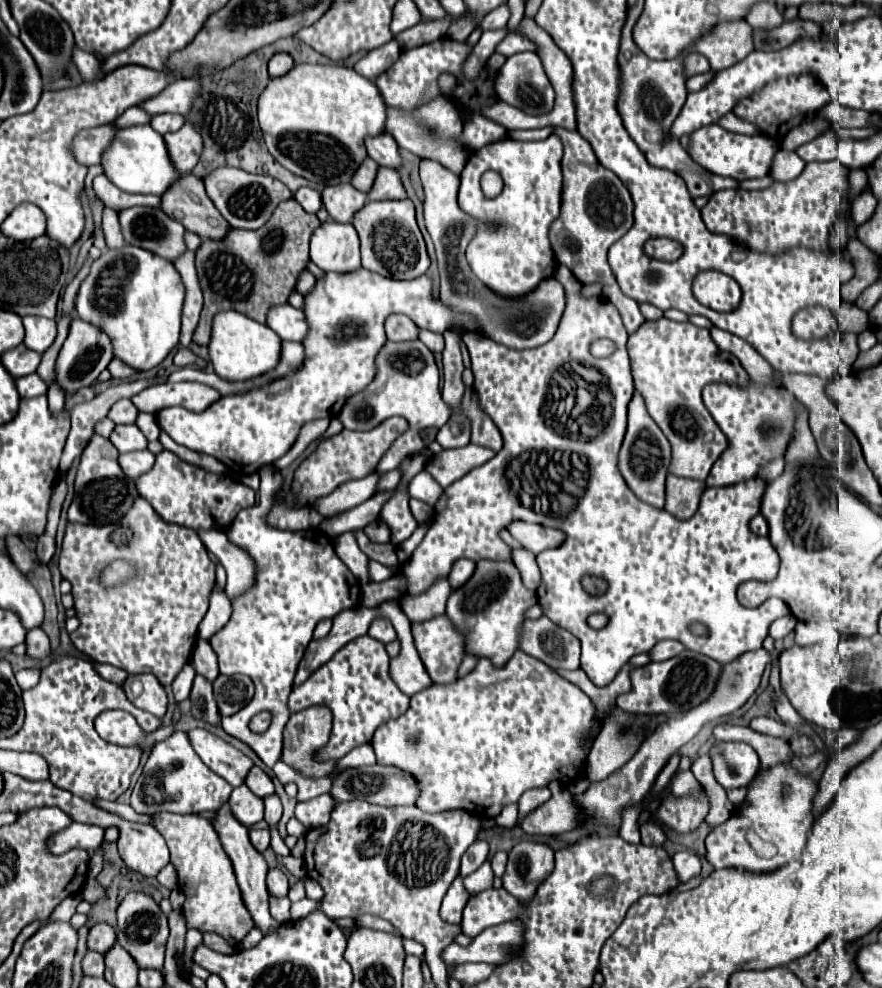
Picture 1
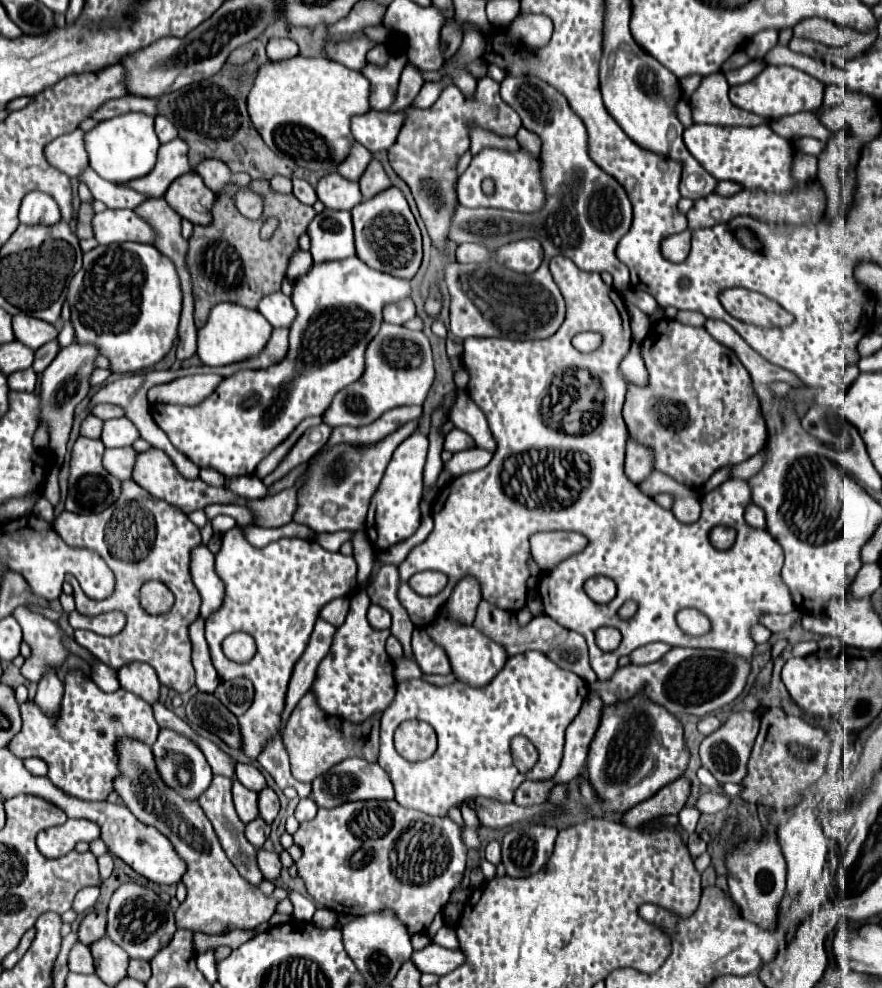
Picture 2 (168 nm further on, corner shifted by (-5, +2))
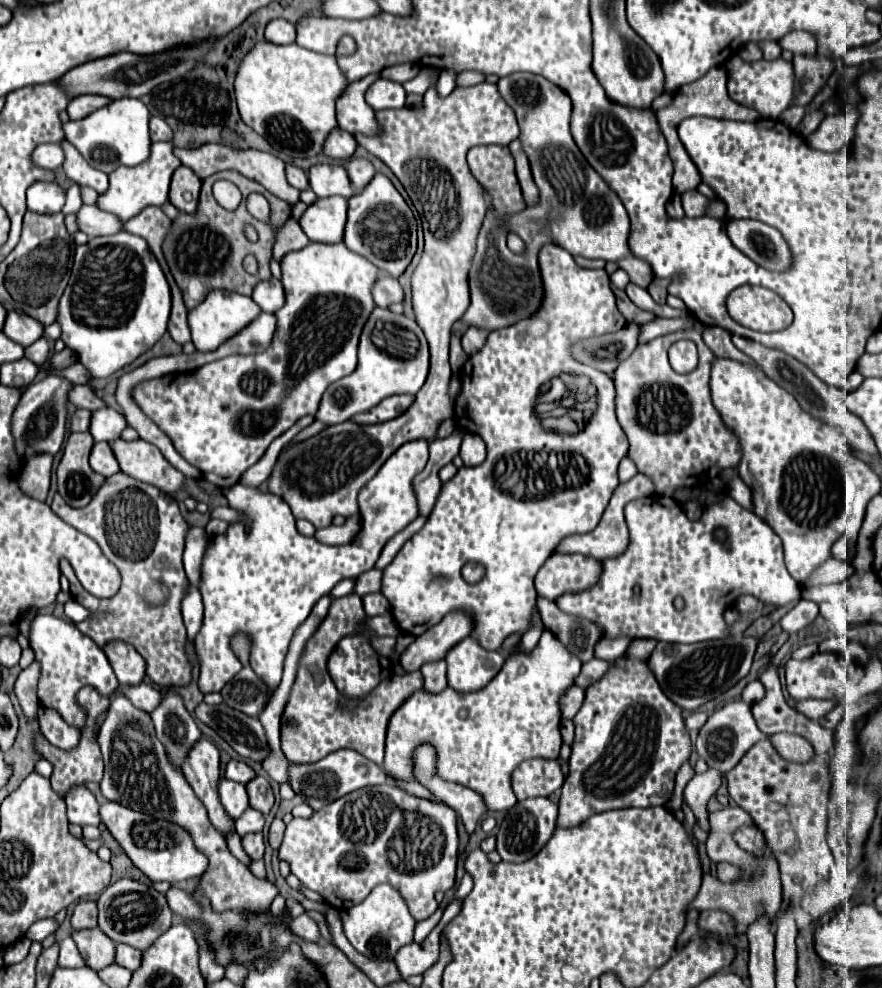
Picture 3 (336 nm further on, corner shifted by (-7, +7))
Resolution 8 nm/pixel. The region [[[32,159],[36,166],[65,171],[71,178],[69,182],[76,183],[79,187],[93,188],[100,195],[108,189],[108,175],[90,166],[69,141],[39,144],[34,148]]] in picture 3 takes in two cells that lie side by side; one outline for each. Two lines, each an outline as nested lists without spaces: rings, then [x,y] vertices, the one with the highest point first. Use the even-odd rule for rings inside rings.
[[[49,142],[37,145],[37,148],[34,148],[32,159],[36,166],[54,171],[61,170],[65,162],[63,142]]]
[[[63,141],[63,145],[65,162],[61,172],[65,171],[65,174],[71,178],[69,182],[76,183],[79,187],[93,188],[100,195],[104,194],[108,189],[108,175],[90,166],[69,141]]]

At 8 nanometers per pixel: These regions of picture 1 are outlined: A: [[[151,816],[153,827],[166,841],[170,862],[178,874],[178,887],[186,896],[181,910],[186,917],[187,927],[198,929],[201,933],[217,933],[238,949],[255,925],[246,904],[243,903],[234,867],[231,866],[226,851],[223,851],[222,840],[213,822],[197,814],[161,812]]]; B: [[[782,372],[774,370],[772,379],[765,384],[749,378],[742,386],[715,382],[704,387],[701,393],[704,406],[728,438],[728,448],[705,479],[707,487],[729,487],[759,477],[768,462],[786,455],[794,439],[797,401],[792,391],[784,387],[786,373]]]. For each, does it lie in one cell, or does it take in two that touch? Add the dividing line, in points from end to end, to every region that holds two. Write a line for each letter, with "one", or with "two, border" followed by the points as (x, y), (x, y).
A: one
B: one

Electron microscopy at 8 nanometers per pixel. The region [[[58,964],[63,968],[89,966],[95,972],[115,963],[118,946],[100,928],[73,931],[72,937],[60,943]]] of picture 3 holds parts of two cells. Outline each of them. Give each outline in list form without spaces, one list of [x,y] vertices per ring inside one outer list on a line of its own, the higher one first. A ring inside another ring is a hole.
[[[99,927],[73,931],[72,940],[77,944],[86,966],[95,972],[103,971],[103,968],[115,963],[118,944],[109,939]]]
[[[66,937],[65,940],[63,939],[59,946],[59,967],[79,968],[86,965],[85,960],[83,960],[83,956],[81,956],[77,949],[77,944],[72,940],[72,937]]]

